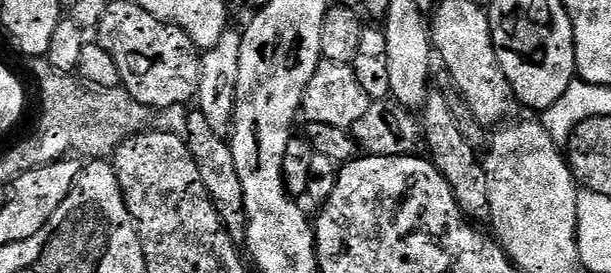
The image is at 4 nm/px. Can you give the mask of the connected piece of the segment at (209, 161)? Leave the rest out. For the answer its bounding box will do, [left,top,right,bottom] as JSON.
[183,112,247,242]

